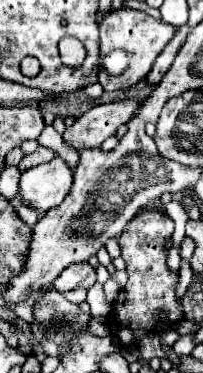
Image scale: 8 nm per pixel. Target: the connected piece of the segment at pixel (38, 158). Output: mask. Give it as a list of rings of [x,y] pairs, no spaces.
[[[40,146],[35,153],[24,156],[24,158],[19,163],[19,170],[21,172],[24,172],[30,169],[31,167],[49,162],[55,156],[56,154],[53,150]]]

